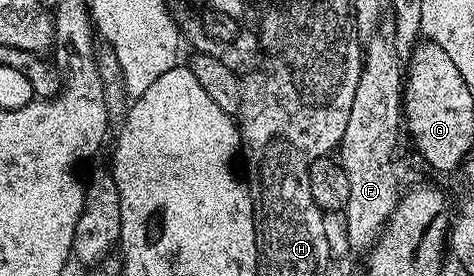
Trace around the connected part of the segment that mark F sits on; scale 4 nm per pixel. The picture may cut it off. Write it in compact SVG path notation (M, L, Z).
M386 19L378 26L377 33L365 38L356 99L352 99L348 127L344 127L342 142L336 150L336 160L344 167L344 175L348 175L348 203L344 212L348 221L348 243L354 251L369 250L378 241L398 205L400 188L398 173L394 170L394 152L398 149L398 132L401 134L404 129L404 71L398 64L394 23Z

